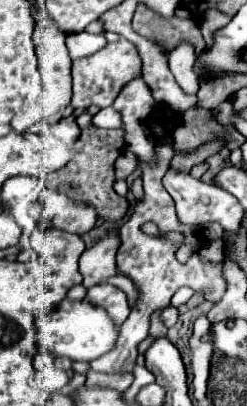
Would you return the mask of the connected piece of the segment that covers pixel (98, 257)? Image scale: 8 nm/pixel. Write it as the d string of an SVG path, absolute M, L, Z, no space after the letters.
M111 230L93 248L81 254L79 270L83 274L83 286L87 288L97 286L117 274L115 270L117 248L119 248L119 236L117 236L117 230Z

